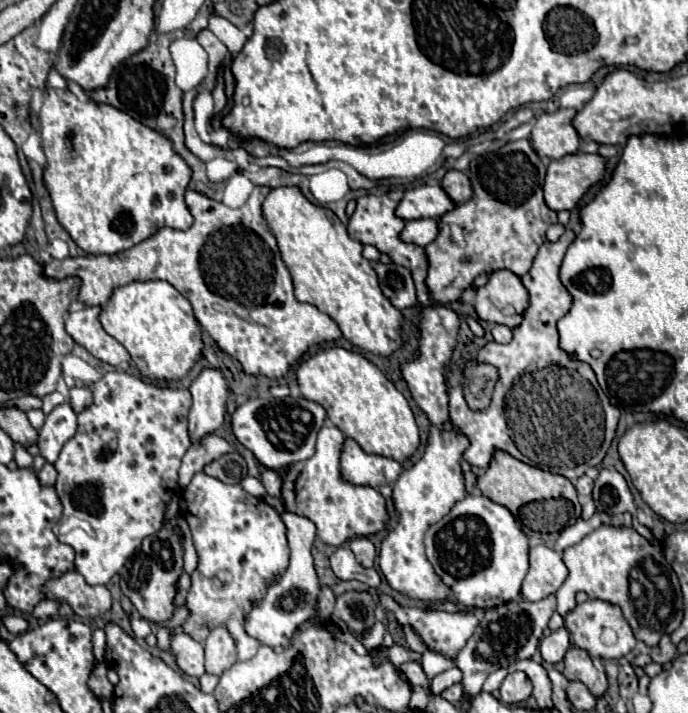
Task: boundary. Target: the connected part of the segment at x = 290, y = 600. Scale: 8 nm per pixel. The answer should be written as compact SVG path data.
M284 510L280 514L280 518L282 518L282 522L286 526L286 534L288 534L290 566L288 566L286 574L282 576L282 582L270 586L264 600L258 602L246 618L246 632L252 638L256 638L260 644L266 644L266 646L288 646L304 622L310 622L314 626L330 622L330 618L322 618L316 610L318 596L320 596L320 582L318 582L312 554L310 554L312 542L316 538L316 526L312 526L312 522L308 518L292 514L288 510Z

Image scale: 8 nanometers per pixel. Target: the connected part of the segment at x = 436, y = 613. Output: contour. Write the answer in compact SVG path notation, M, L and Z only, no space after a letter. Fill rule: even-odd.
M378 592L378 600L380 600L380 606L386 612L394 614L394 618L400 624L408 624L416 628L418 632L424 632L426 636L430 636L434 644L438 646L438 652L444 654L444 658L456 658L456 654L464 648L464 644L468 642L468 638L474 634L478 626L478 618L472 612L444 612L444 610L428 610L426 606L400 606L392 596L382 592Z

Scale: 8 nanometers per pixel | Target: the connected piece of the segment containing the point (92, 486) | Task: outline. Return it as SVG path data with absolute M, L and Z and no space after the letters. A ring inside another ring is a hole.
M116 370L104 374L94 384L92 394L94 404L78 414L78 430L74 438L64 444L58 460L54 462L58 472L54 488L64 508L62 516L84 516L84 520L88 520L94 528L92 536L82 534L80 540L66 540L66 536L58 536L60 542L74 548L74 570L82 574L90 586L108 584L110 578L124 566L128 556L140 548L142 540L160 530L166 506L178 490L180 460L190 448L186 418L192 406L188 390L158 388L152 382L144 382Z

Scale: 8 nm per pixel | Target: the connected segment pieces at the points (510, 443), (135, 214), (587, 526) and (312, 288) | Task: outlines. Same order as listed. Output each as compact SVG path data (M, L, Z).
M566 230L556 242L546 240L540 246L532 268L520 276L520 282L528 290L528 308L522 314L520 326L512 330L512 342L498 344L492 340L478 352L478 362L490 362L500 372L490 406L484 412L470 410L462 398L462 386L452 388L448 394L450 422L470 440L462 456L480 470L488 466L494 448L500 448L530 466L574 482L586 468L600 466L610 448L614 430L608 430L606 436L604 410L594 386L596 376L592 368L558 348L556 322L572 306L572 296L558 278L558 268L572 240L574 232Z
M52 90L46 106L40 110L40 136L48 158L44 182L50 190L54 210L64 230L84 252L94 256L118 254L150 238L164 226L178 230L192 226L192 216L184 204L192 170L172 150L172 142L166 136L136 122L126 112L108 104L96 104L94 100L80 102L70 90Z
M596 512L590 520L578 520L576 524L572 524L572 526L562 530L560 538L556 540L556 550L566 550L566 548L578 544L586 534L596 530L600 524L610 524L610 522L612 522L610 516L608 514L600 514L600 512Z
M282 186L266 196L262 212L278 240L300 302L326 312L340 326L342 336L362 352L390 356L402 348L402 312L384 296L374 268L362 258L362 244L350 240L346 226L332 210L316 208L298 188Z

